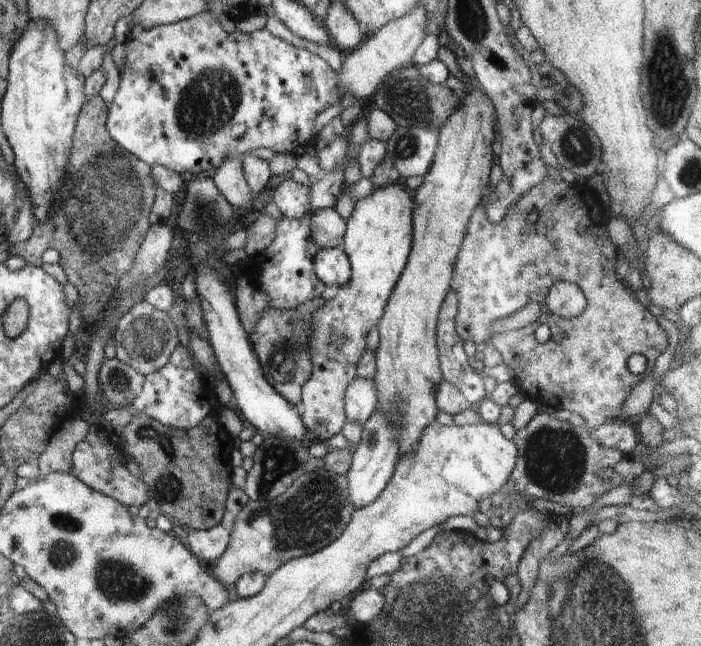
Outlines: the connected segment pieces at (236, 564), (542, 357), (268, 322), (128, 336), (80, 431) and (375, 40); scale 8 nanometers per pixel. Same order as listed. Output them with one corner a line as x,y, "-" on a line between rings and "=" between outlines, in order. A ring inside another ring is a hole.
322,467
317,471
305,471
302,476
294,480
286,492
283,492
276,499
265,500
262,504
249,501
237,514
228,546
210,569
212,576
228,587
242,575
258,571
262,572
264,576
268,576
290,559
315,553
328,546
344,532
355,509
350,502
347,490
348,479
346,475
330,472
=
548,176
508,207
502,222
497,225
490,224
484,214
483,204
480,204
475,208
467,224
466,236
463,238
452,278
454,280
452,286
458,290
458,312
455,316
458,336
463,342
470,340
474,344
487,346
492,346
494,333
490,328
499,318
510,316
512,312
520,310
520,306
526,306
530,300
546,304
549,288
558,281
579,285
587,305
586,312
578,316
578,322
562,320
550,312
542,314
536,324
524,328
524,338
508,338
508,360
509,367
515,374
514,382
524,397
532,399
536,404
546,403
556,410
568,409
570,412
580,414
586,421
586,428
589,431
606,422
625,422
623,408
627,396
643,378
653,374
656,359
665,352
668,345
666,331
660,327
656,311
648,304
640,304
641,298
631,290
626,292
626,287
622,288
622,283
614,274
614,264
618,264
618,248
615,248
604,228
607,222
604,224
600,220
602,218
600,214
604,214
602,202
594,194
596,192
590,190
582,181
556,182
555,178
-
592,204
594,212
598,212
598,220
594,220
590,214
-
530,212
538,212
538,220
534,224
530,224
526,217
-
538,324
548,324
552,328
550,342
538,344
534,340
534,330
-
636,353
647,358
647,367
641,375
635,375
628,369
627,360
=
267,306
248,334
265,374
266,382
295,407
300,407
302,385
311,377
313,369
309,339
313,326
310,322
312,315
309,317
306,315
304,318
292,320
290,310
=
144,300
138,301
120,316
113,332
113,344
116,348
115,357
143,375
160,370
168,362
178,343
176,326
172,323
168,313
154,308
=
74,418
66,420
60,430
56,430
49,438
46,448
38,456
37,479
44,479
47,474
61,472
70,473
73,465
72,453
82,440
86,438
89,424
=
422,4
416,5
408,14
391,20
381,26
374,34
366,36
364,42
344,55
342,72
339,76
340,102
350,91
359,100
366,96
373,96
378,85
392,72
402,70
413,64
413,56
420,43
427,35
428,15

